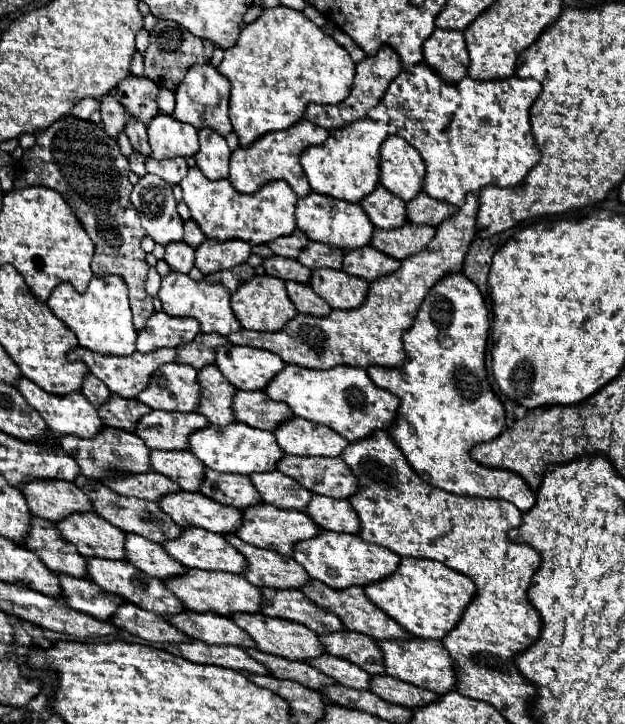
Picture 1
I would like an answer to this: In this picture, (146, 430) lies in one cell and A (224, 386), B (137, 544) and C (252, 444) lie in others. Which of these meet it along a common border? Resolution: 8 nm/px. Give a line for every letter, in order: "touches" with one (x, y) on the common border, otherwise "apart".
A: touches (203, 415)
B: apart
C: touches (193, 432)

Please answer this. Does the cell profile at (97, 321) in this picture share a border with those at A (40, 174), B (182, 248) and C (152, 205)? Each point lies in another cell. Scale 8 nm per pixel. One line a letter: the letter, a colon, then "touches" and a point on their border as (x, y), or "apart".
A: touches (128, 294)
B: apart
C: apart

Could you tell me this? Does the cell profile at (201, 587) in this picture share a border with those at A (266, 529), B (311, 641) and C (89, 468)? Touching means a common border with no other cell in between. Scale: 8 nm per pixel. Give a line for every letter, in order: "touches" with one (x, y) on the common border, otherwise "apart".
A: apart
B: touches (245, 612)
C: apart

